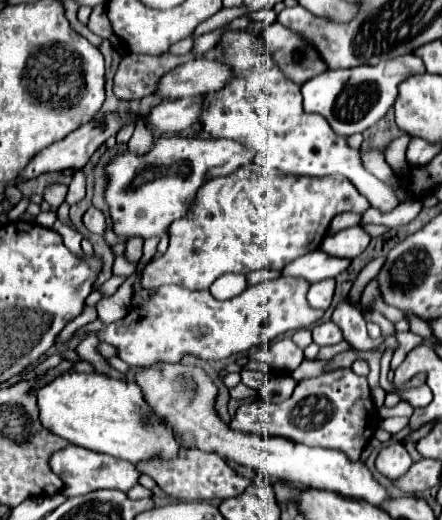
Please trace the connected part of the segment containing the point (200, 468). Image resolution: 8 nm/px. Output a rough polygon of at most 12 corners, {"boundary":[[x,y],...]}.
{"boundary":[[186,450],[140,472],[178,500],[240,496],[250,480],[222,456]]}

